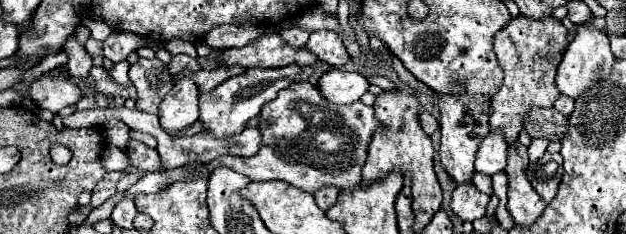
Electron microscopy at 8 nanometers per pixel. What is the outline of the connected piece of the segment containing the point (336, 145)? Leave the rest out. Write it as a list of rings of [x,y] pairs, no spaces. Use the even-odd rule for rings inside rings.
[[[292,83],[260,111],[260,151],[254,157],[222,155],[210,165],[226,165],[252,181],[282,179],[310,193],[324,185],[350,189],[360,183],[360,171],[366,161],[372,131],[376,131],[376,127],[380,127],[380,121],[374,117],[374,107],[360,101],[350,105],[334,105],[320,95],[318,87],[310,83]]]

